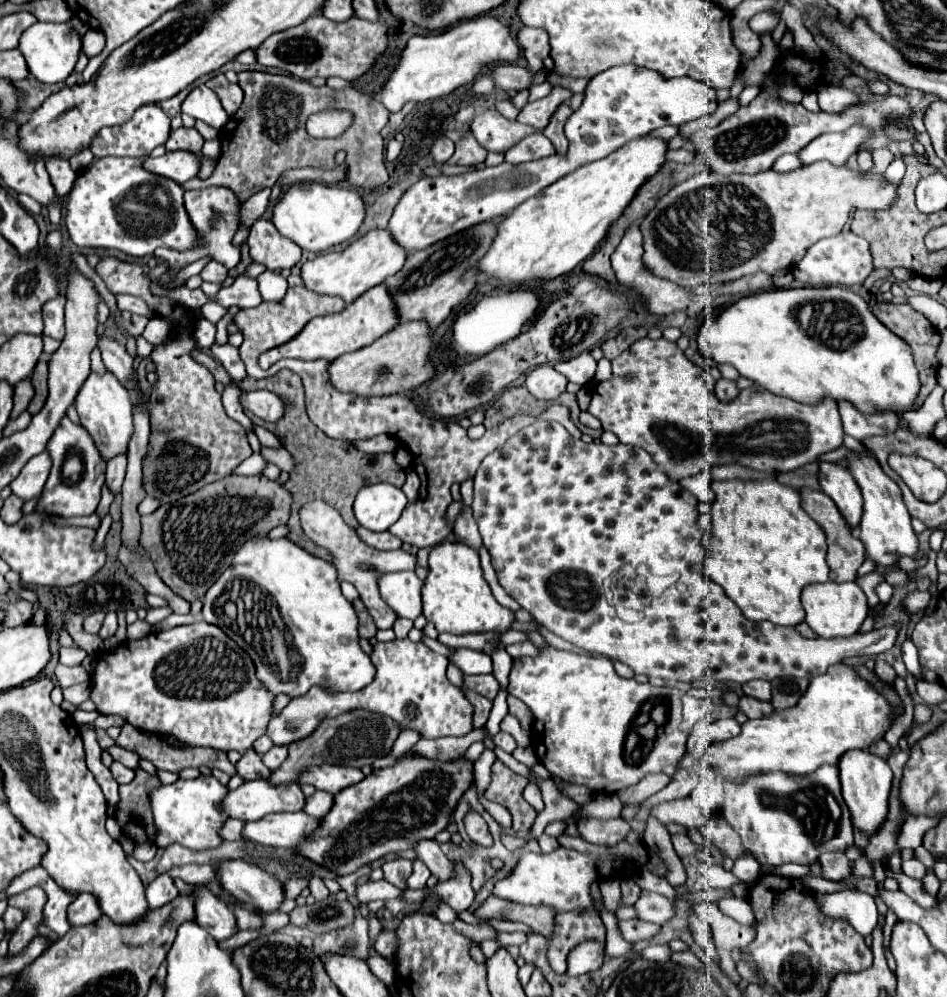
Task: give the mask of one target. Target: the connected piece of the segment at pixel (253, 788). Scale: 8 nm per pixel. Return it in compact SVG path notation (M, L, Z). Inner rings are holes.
M268 780L244 782L236 790L228 790L220 808L228 818L238 820L260 820L272 812L300 812L306 796L298 784L272 788Z

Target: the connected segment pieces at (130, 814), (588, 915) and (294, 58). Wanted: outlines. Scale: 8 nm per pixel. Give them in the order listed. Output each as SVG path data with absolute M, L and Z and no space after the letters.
M136 768L134 782L120 786L120 804L116 808L116 822L122 832L136 844L154 842L154 826L150 814L148 794L160 786L156 774L148 774Z
M572 910L556 914L556 928L550 942L550 966L558 974L568 970L568 954L586 940L606 942L606 928L594 910Z
M312 16L304 20L300 26L288 28L284 32L276 32L266 38L256 54L262 66L274 66L290 72L298 78L344 78L346 82L354 82L364 76L380 54L388 46L388 26L382 22L370 22L362 18L350 18L346 22L332 22L324 16Z

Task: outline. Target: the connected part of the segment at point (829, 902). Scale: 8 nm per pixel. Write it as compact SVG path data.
M840 890L834 894L818 896L822 912L828 916L844 916L850 920L854 930L864 938L872 934L878 922L878 910L874 898L860 890Z

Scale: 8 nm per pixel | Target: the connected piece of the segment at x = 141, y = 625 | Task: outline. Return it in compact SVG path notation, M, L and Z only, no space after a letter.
M137 620L135 623L127 625L127 639L138 640L152 632L152 627L145 620Z

